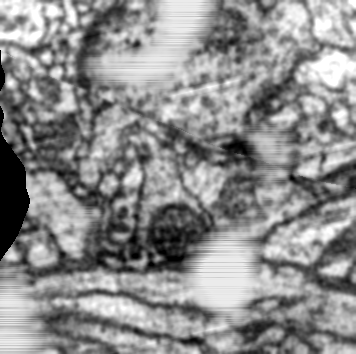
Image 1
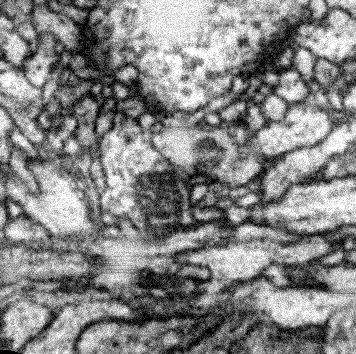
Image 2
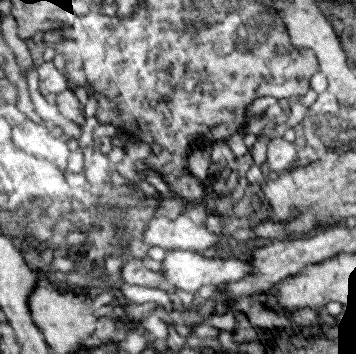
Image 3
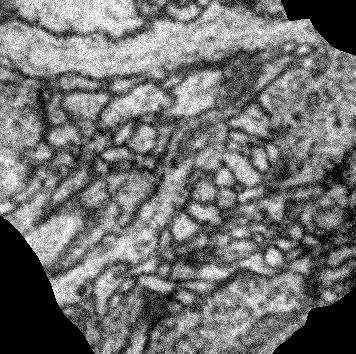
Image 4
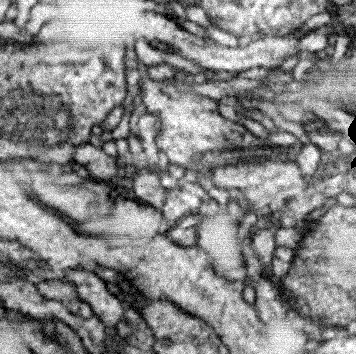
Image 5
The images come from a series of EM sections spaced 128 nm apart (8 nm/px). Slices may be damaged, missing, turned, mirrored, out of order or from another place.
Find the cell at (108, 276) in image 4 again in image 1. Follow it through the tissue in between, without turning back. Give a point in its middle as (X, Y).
(289, 114)

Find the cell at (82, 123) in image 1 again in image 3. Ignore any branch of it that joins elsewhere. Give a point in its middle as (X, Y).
(50, 81)

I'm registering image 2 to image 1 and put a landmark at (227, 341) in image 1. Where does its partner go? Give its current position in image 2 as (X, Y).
(204, 299)

